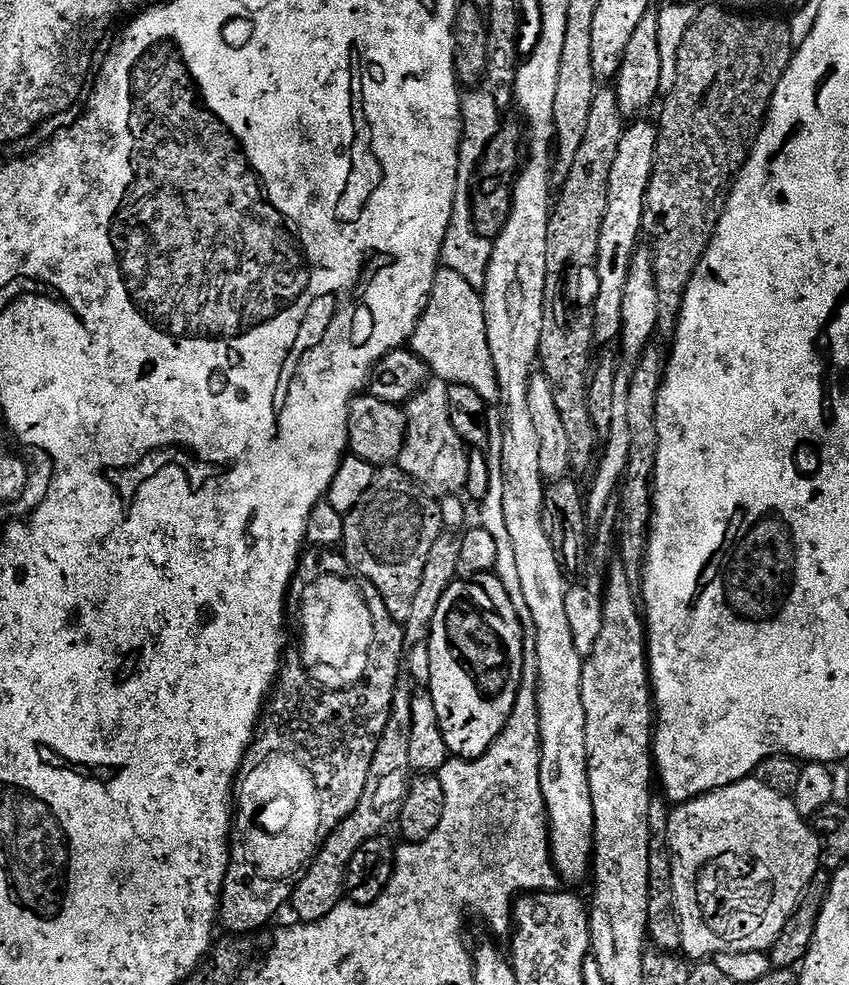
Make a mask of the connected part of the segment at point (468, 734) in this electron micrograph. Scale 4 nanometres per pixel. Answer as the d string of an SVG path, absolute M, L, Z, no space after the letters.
M494 574L457 578L446 594L442 594L442 602L438 602L426 643L430 650L430 682L426 688L438 712L442 738L448 751L457 760L482 758L498 734L502 734L524 677L524 635L518 614L514 614L514 606L510 606L506 586L502 586Z

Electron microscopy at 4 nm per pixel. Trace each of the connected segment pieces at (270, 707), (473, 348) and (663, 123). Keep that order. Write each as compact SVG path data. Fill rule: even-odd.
M365 583L362 588L362 595L364 600L367 601L368 608L372 612L373 616L373 642L369 648L369 652L367 654L368 665L365 668L364 676L355 683L354 686L345 690L345 691L325 691L325 690L311 690L307 696L300 696L300 692L296 692L296 688L288 688L288 692L292 692L292 696L272 696L266 704L266 711L261 715L258 721L258 727L254 733L254 739L252 744L248 747L248 752L244 756L244 761L240 764L240 769L238 770L238 774L236 775L236 783L234 785L234 790L242 790L242 784L246 782L246 778L248 778L248 774L258 766L258 762L266 756L266 754L270 754L270 752L274 752L274 748L286 748L286 746L290 746L292 750L296 750L296 754L306 762L306 758L304 756L308 756L308 772L310 772L310 776L312 776L312 780L318 780L318 786L326 786L326 790L322 790L322 792L326 792L326 794L320 794L322 796L322 822L324 822L324 833L329 836L333 830L350 815L352 811L358 806L358 802L362 798L362 794L366 790L366 778L370 778L370 766L374 762L374 754L378 750L378 742L382 738L382 730L386 730L386 722L390 722L390 710L394 706L394 694L396 693L397 688L401 687L402 680L400 680L400 672L402 676L402 669L406 664L406 637L404 635L404 624L399 620L395 620L393 616L390 614L388 610L386 610L386 602L382 598L382 594L378 594L378 590L374 587L373 584Z
M441 267L428 295L428 304L420 315L410 347L422 362L426 362L429 373L447 384L470 386L478 390L485 402L496 402L500 398L498 378L494 374L494 358L490 358L490 342L486 338L486 314L483 295L462 274Z
M716 4L710 5L709 8L701 7L697 11L694 22L690 22L690 26L682 38L682 46L678 50L674 90L663 97L664 109L660 112L658 131L656 133L656 161L650 178L648 197L644 203L643 230L643 235L647 239L648 236L652 239L650 251L654 262L654 270L656 271L656 289L658 290L658 302L660 303L660 326L658 332L661 337L663 335L671 337L675 333L676 322L680 319L680 307L686 294L686 286L690 282L698 262L702 262L702 254L706 254L706 250L714 238L714 230L718 230L718 222L724 213L724 203L728 201L728 196L732 192L732 183L736 181L737 174L748 160L748 154L752 150L752 144L755 142L756 136L760 133L760 129L764 127L764 122L768 118L768 108L774 98L774 90L778 86L778 82L786 74L794 55L794 47L791 44L791 30L784 20L783 22L780 20L755 20L752 16L755 15L741 14L739 11L729 10L724 6L719 8Z

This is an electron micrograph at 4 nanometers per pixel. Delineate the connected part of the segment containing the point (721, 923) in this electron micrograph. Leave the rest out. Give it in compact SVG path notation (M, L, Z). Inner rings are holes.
M754 778L739 780L730 786L722 786L718 790L708 792L688 800L684 804L675 805L668 814L668 850L672 854L672 898L676 902L676 916L680 919L680 943L683 955L689 961L700 962L705 958L715 958L723 952L749 952L758 950L768 952L772 943L782 934L789 918L795 914L808 883L821 871L820 840L816 837L813 825L794 806L791 796L778 794L778 790L770 790L770 786L762 786Z

